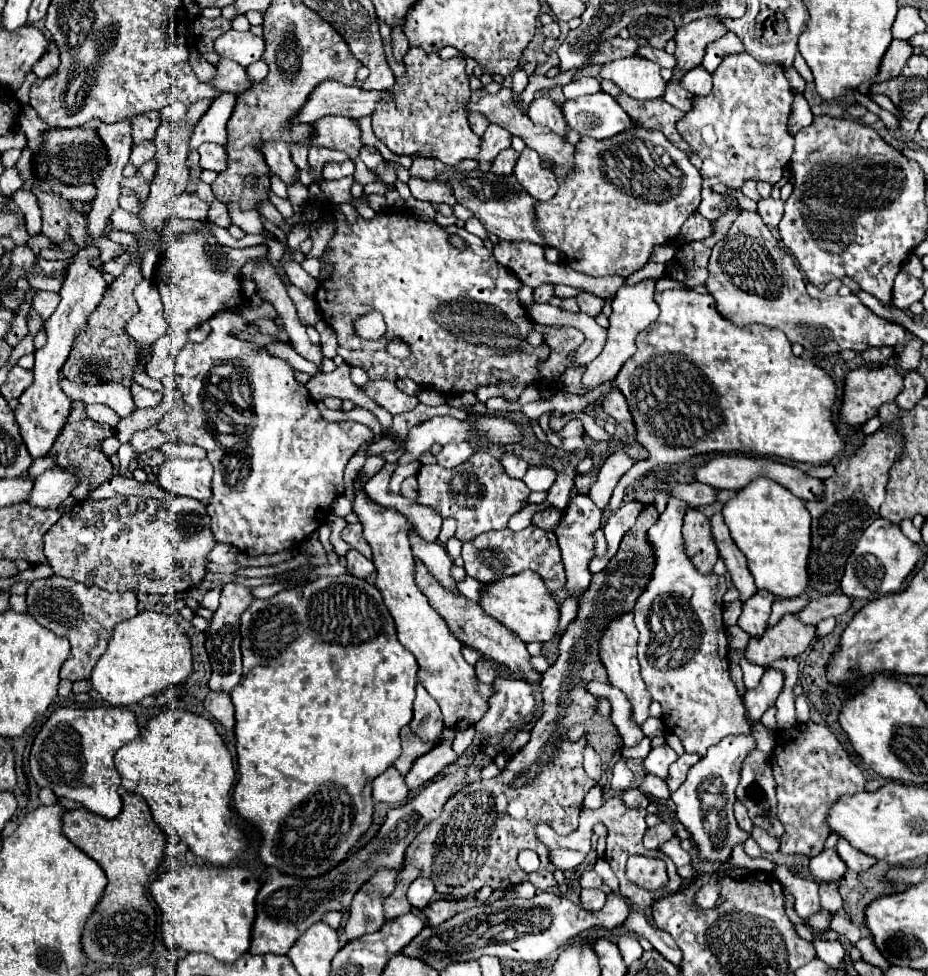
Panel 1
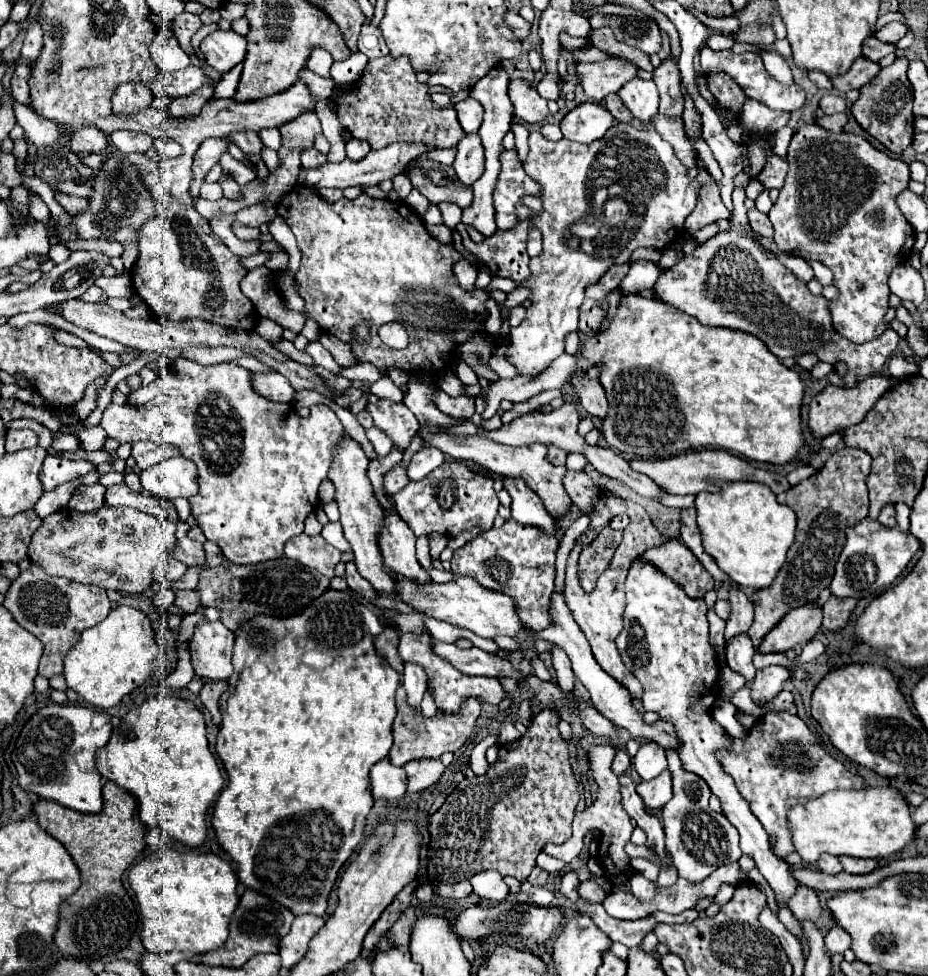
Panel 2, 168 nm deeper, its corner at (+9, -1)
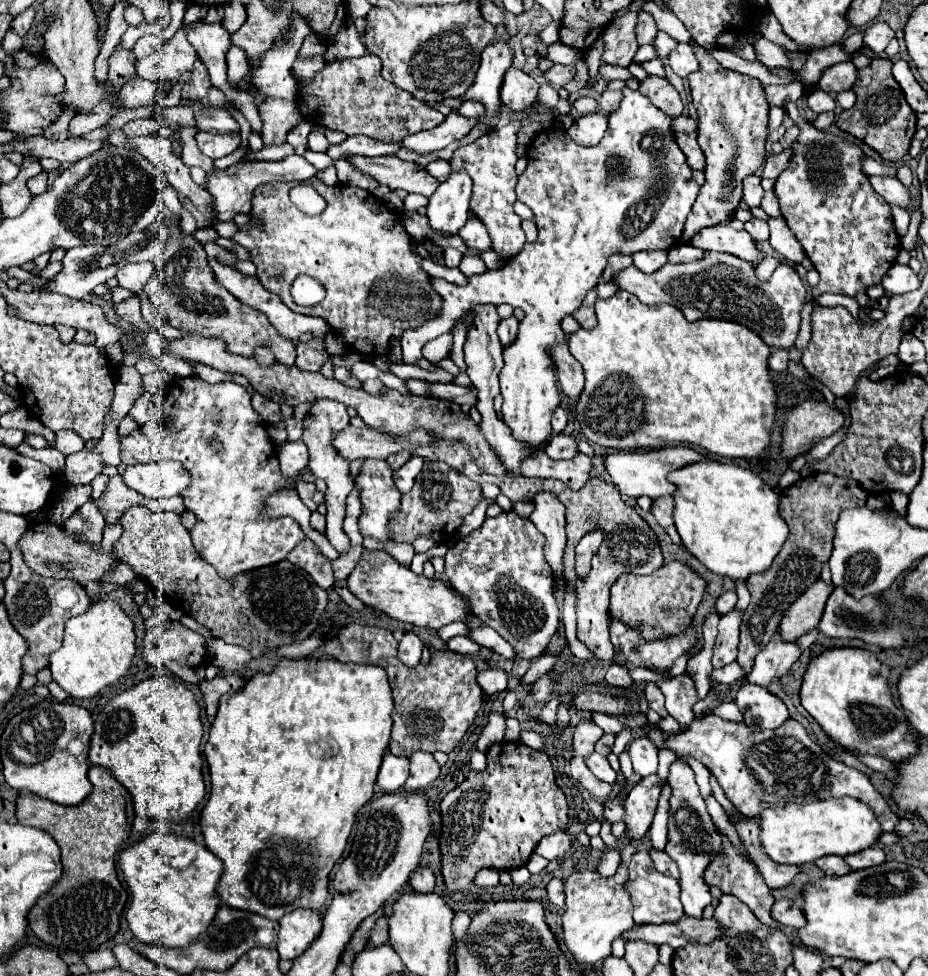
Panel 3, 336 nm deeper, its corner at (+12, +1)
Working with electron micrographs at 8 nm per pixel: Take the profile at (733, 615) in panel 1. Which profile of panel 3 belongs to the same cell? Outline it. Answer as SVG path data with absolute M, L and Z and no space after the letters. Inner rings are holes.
M726 591L726 593L722 593L720 597L718 597L718 601L716 601L716 611L720 613L720 615L726 615L728 611L732 611L734 609L734 605L736 605L736 591Z

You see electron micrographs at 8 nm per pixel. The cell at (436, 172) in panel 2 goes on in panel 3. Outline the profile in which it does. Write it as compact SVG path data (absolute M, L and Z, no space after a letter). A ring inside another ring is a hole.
M386 155L386 157L348 157L348 161L362 171L364 175L374 177L380 185L390 187L392 191L404 189L408 193L420 193L424 197L430 197L438 181L426 171L426 167L400 161L396 155Z

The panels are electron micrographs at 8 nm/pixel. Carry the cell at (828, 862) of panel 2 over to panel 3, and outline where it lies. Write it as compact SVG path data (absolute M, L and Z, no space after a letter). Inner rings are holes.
M820 857L816 861L816 865L824 873L830 873L830 875L846 875L846 873L850 873L848 863L844 861L844 857Z

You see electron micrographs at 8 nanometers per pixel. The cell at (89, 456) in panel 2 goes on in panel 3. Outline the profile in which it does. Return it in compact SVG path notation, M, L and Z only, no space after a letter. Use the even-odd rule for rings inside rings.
M26 443L20 444L16 450L24 456L31 457L38 460L52 469L57 475L63 473L57 473L63 471L65 468L65 456L60 453L56 448L45 447L41 449L34 449Z

